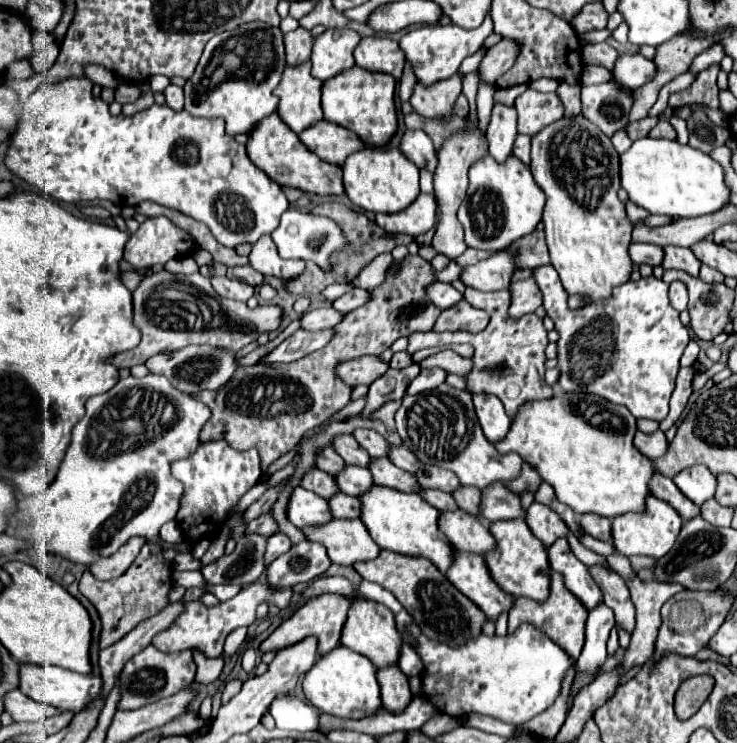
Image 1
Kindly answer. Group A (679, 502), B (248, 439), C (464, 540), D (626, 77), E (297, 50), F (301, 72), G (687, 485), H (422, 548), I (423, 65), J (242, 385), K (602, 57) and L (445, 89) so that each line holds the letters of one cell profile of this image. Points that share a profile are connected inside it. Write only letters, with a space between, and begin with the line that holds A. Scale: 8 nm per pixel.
A
B J
C
D
E
F
G
H
I
K
L

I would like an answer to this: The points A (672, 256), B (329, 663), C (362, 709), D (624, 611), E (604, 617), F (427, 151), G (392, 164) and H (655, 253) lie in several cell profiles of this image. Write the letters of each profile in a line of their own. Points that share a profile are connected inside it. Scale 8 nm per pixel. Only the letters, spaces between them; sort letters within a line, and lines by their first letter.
A
B C
D
E
F
G
H

